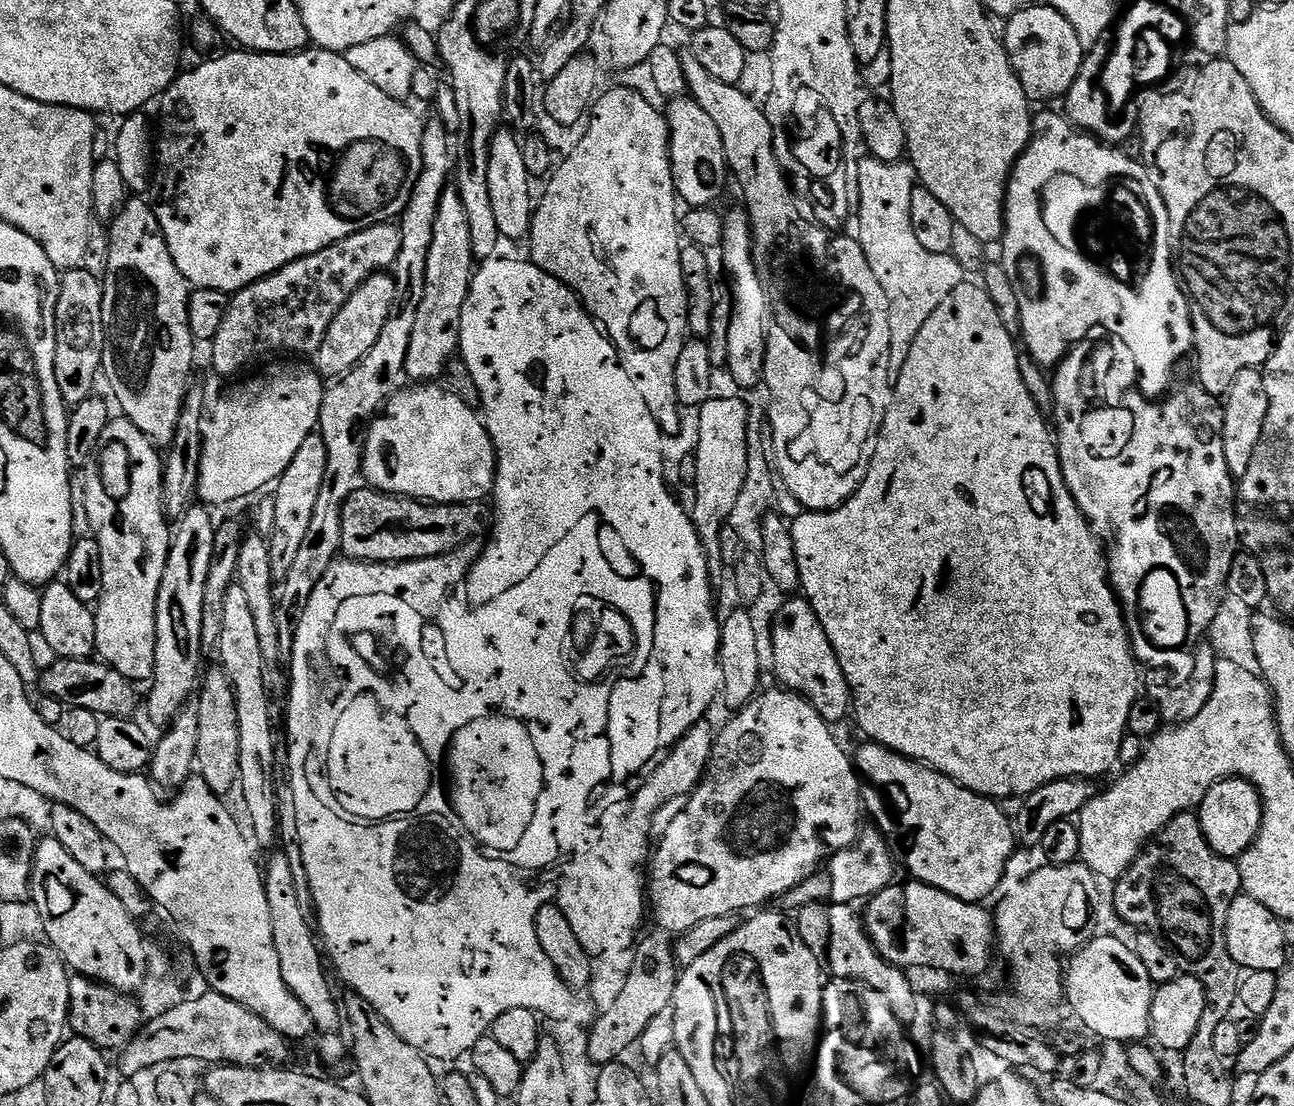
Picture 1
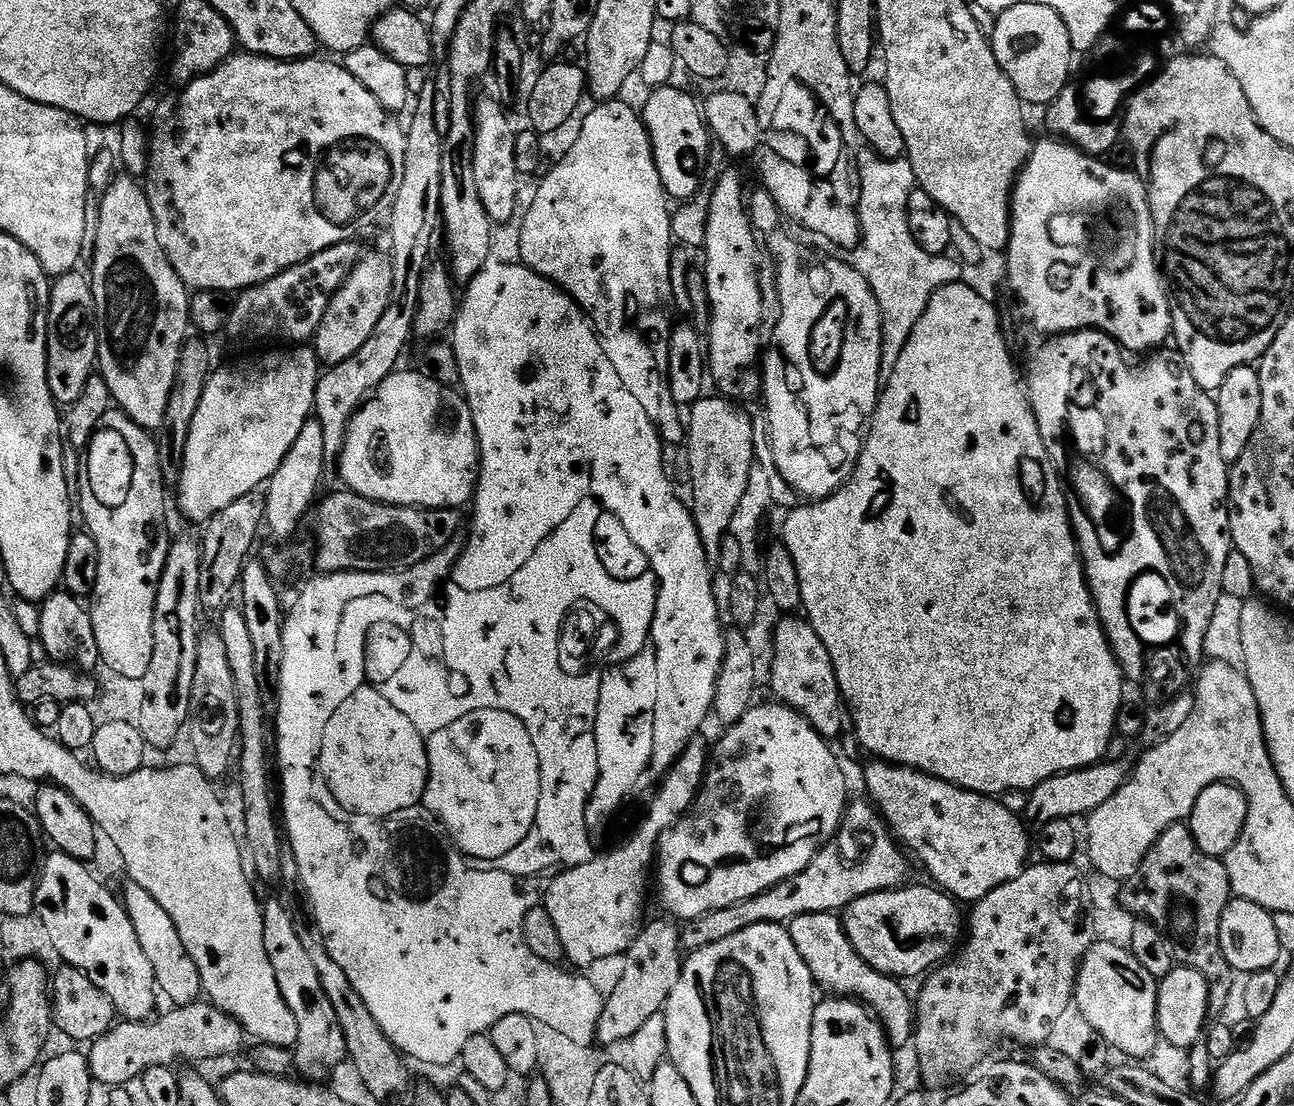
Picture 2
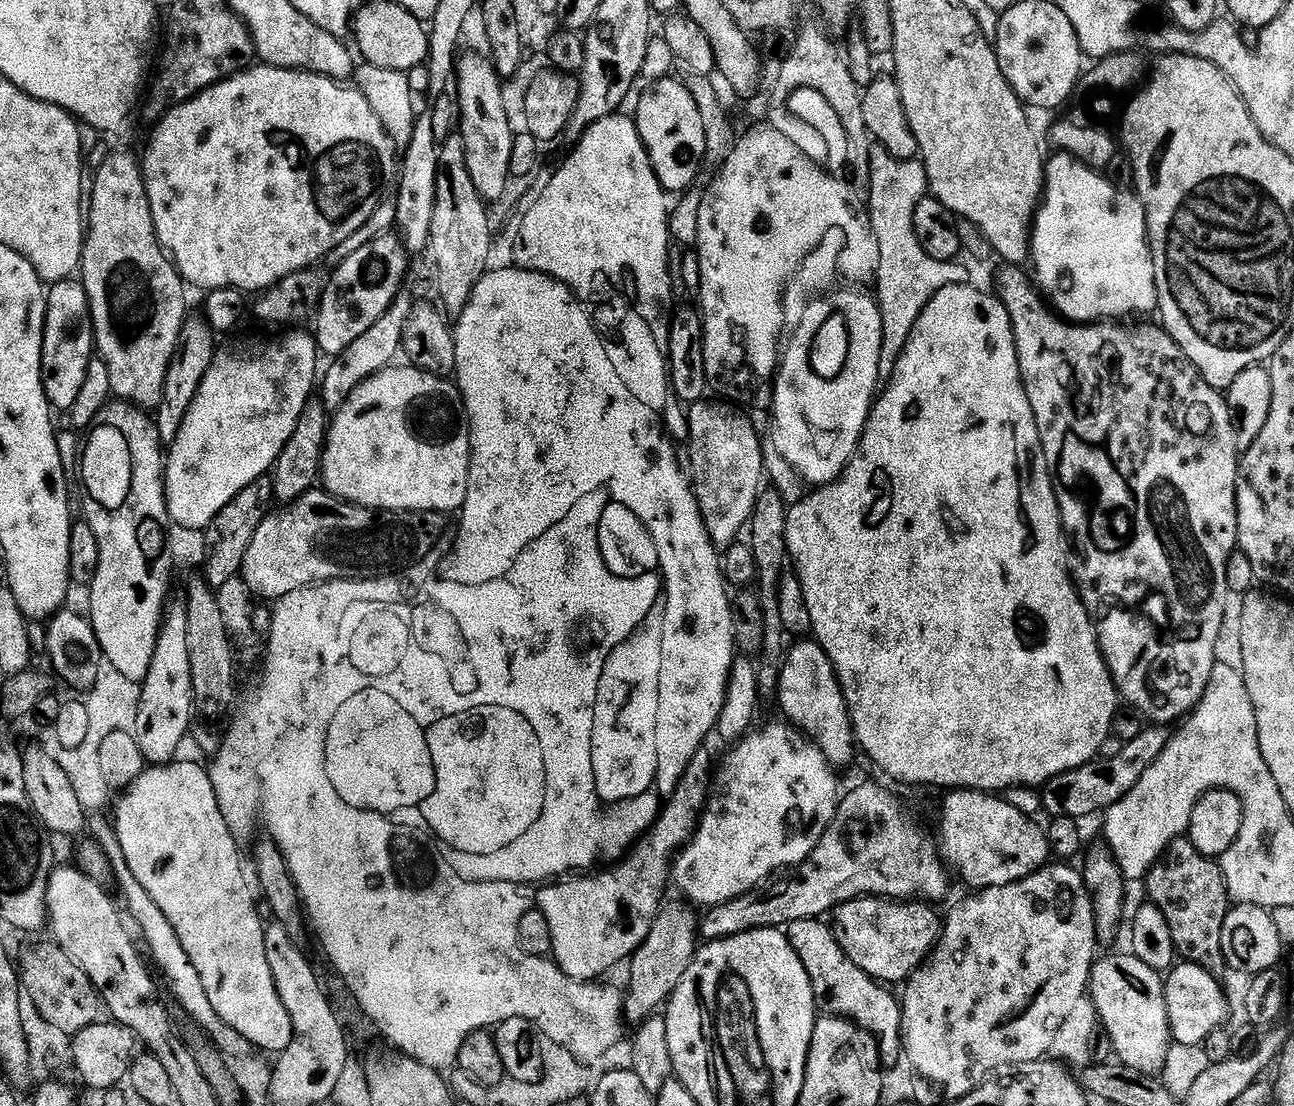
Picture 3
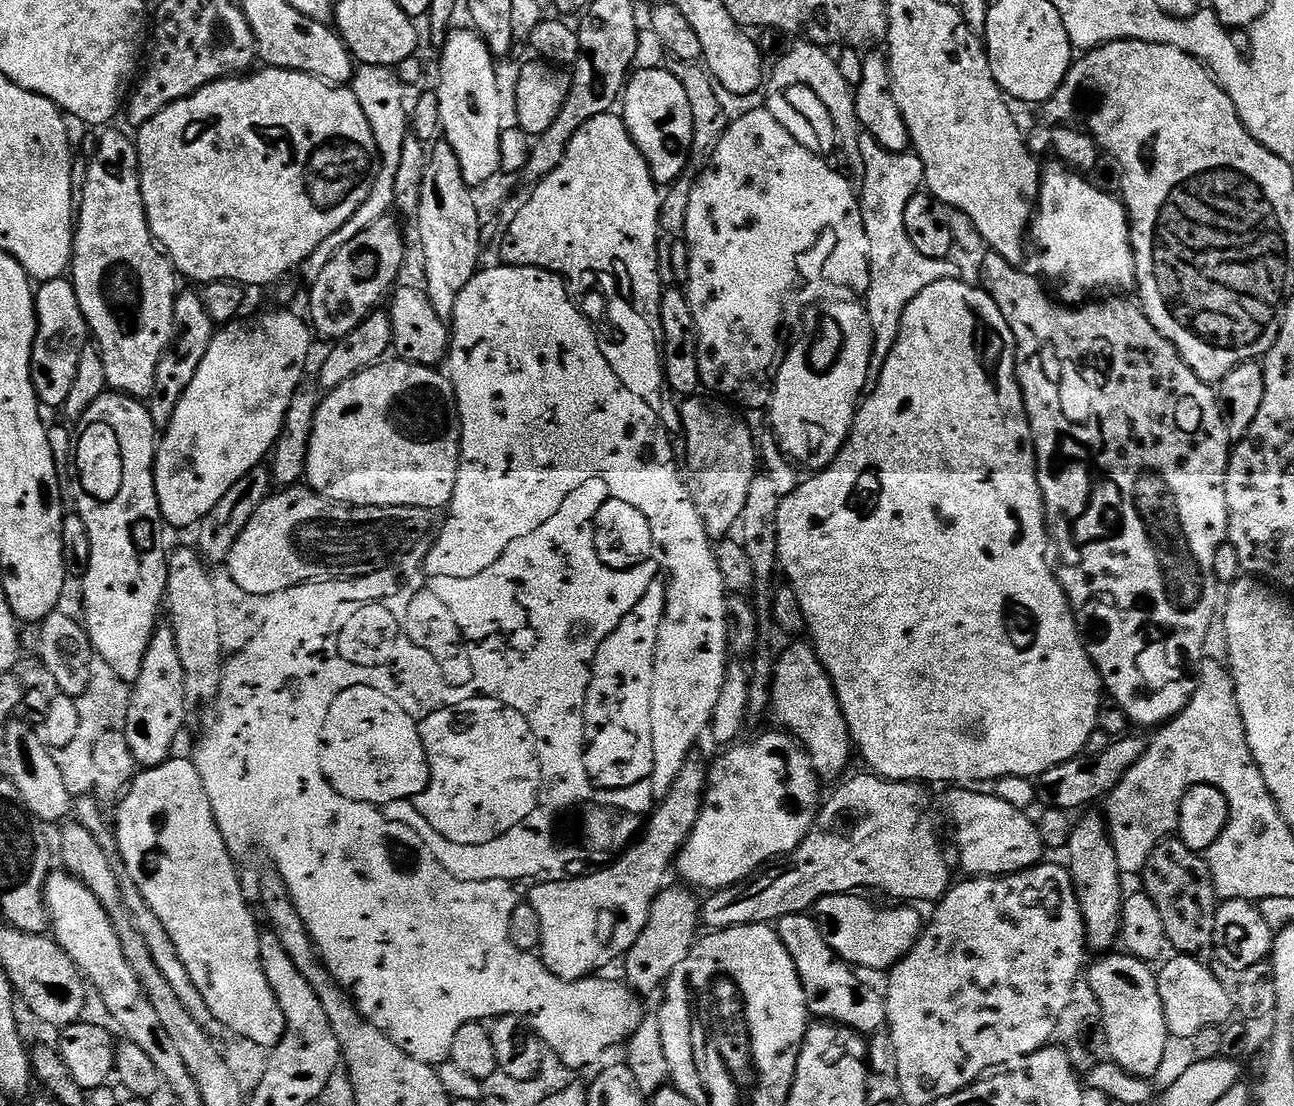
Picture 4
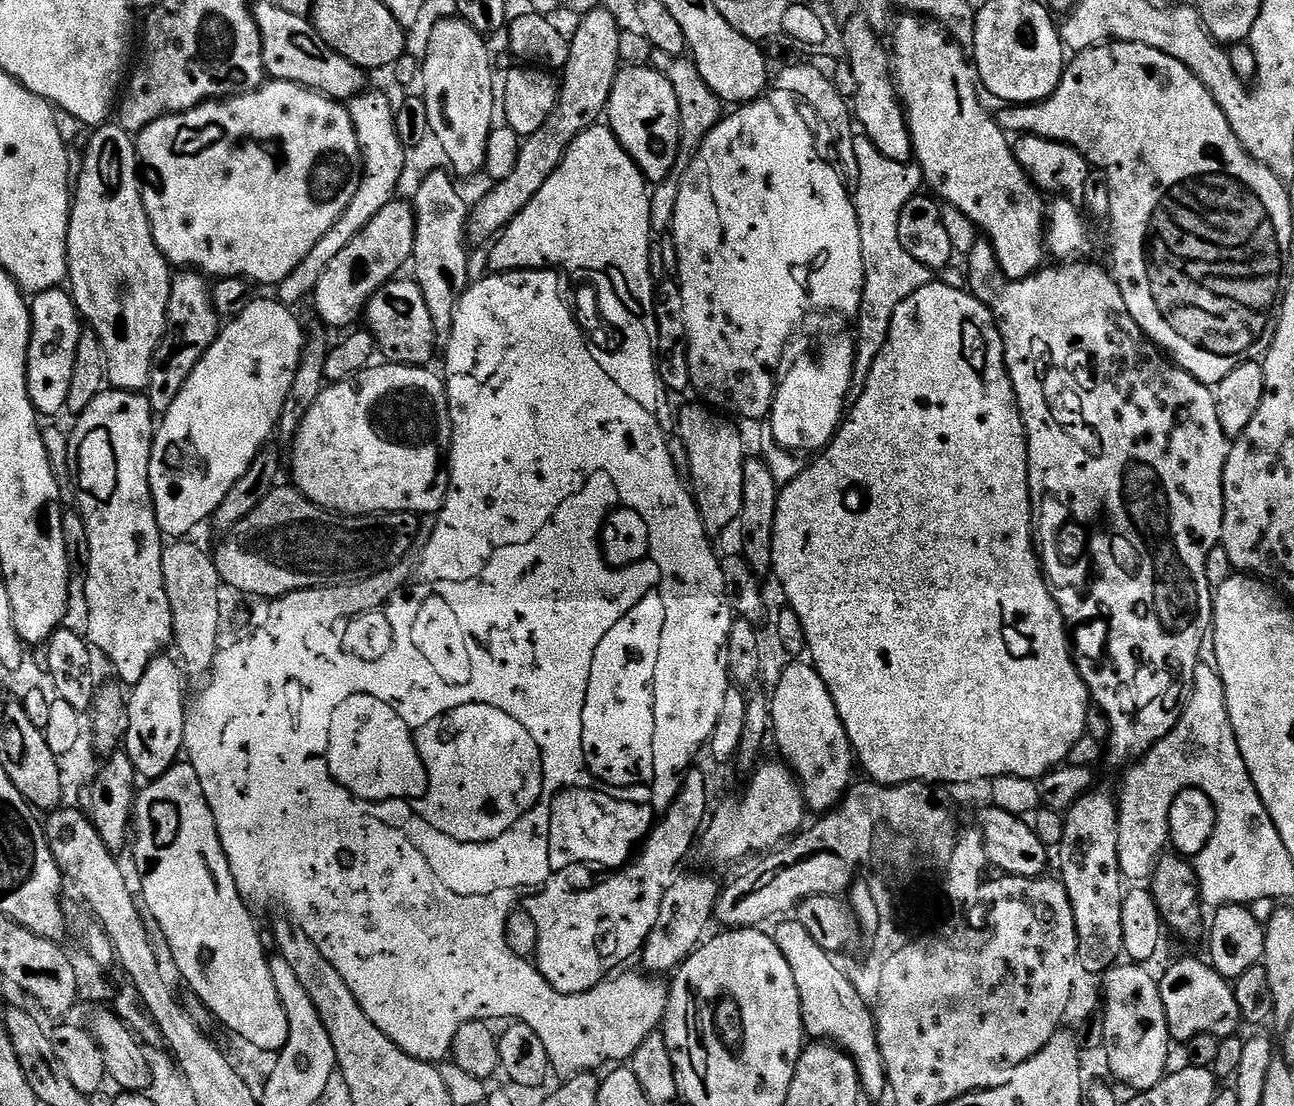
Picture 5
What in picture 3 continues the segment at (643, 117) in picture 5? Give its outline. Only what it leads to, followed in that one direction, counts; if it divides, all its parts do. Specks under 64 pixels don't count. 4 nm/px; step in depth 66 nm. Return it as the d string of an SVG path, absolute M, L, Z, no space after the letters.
M672 79L657 80L651 85L652 89L636 104L634 119L654 166L654 174L665 193L683 194L701 175L706 154L706 130L702 126L702 114L698 114L698 102L694 102L687 83L680 81L679 84Z

